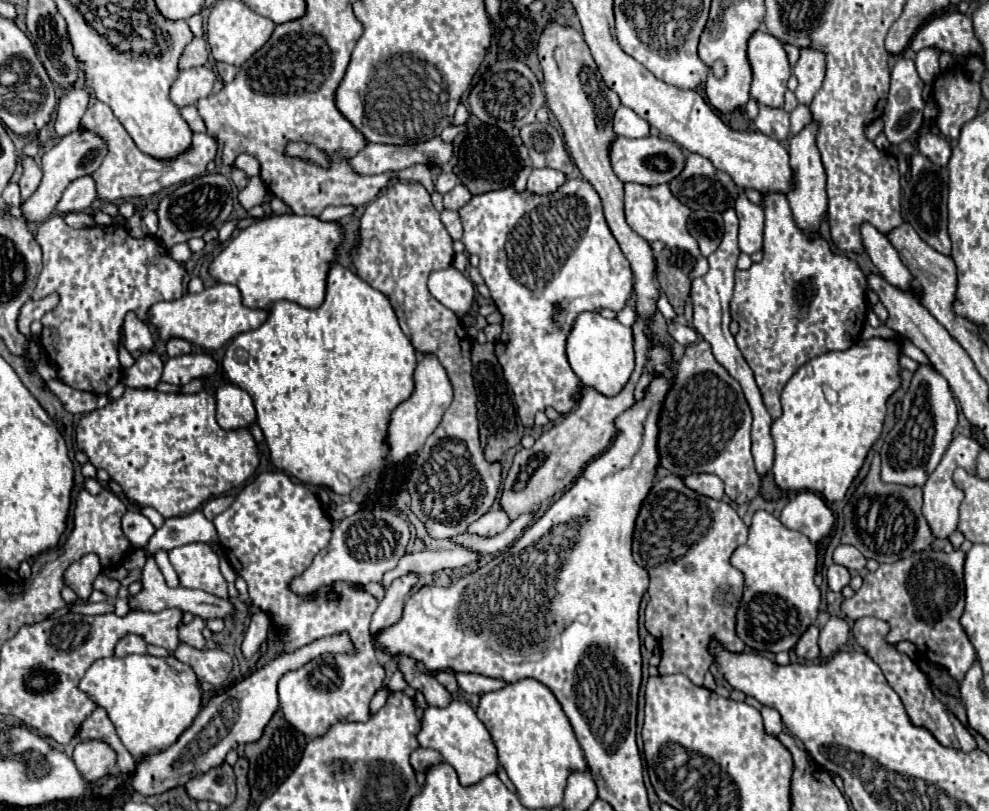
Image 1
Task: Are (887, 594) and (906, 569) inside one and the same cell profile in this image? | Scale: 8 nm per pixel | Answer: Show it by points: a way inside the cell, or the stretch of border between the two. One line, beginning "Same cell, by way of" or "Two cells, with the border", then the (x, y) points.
Same cell, by way of (891, 578)

